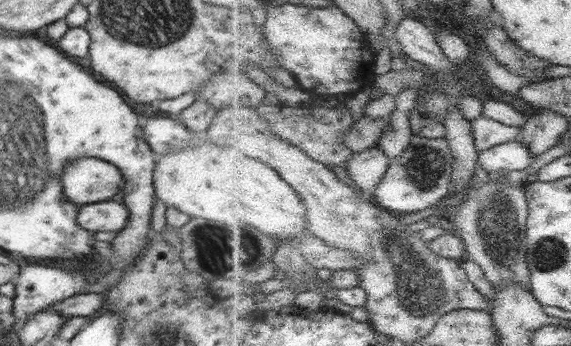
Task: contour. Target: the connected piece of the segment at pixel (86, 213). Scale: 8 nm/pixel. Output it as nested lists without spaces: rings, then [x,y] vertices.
[[[119,198],[82,205],[78,210],[78,225],[91,232],[115,232],[126,226],[128,208]]]

